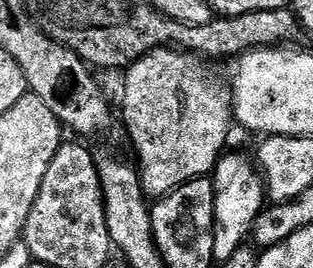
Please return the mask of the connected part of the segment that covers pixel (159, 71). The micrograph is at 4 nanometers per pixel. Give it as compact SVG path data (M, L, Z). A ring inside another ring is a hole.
M166 47L143 55L143 59L124 70L125 94L121 97L121 109L125 112L125 129L137 152L136 164L139 166L141 185L150 198L168 197L188 181L209 177L226 152L229 124L232 126L235 121L233 95L230 86L221 85L209 65L212 64L206 63L195 53Z

